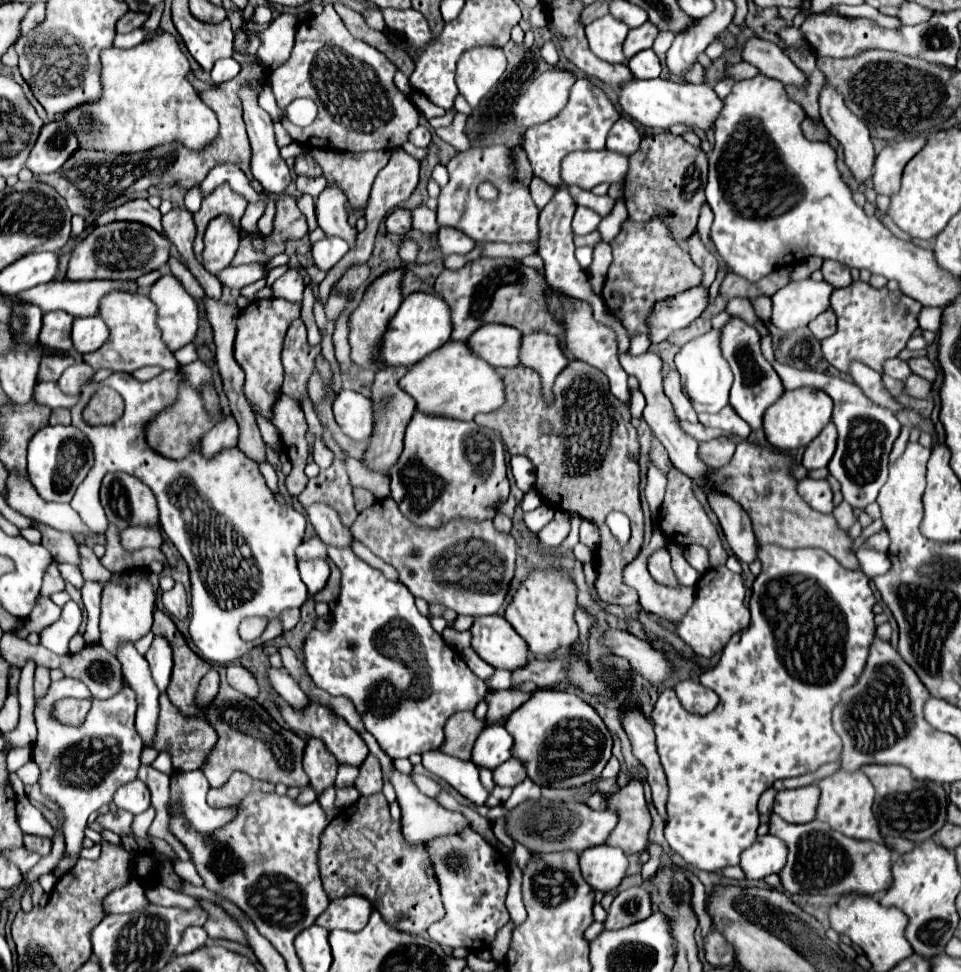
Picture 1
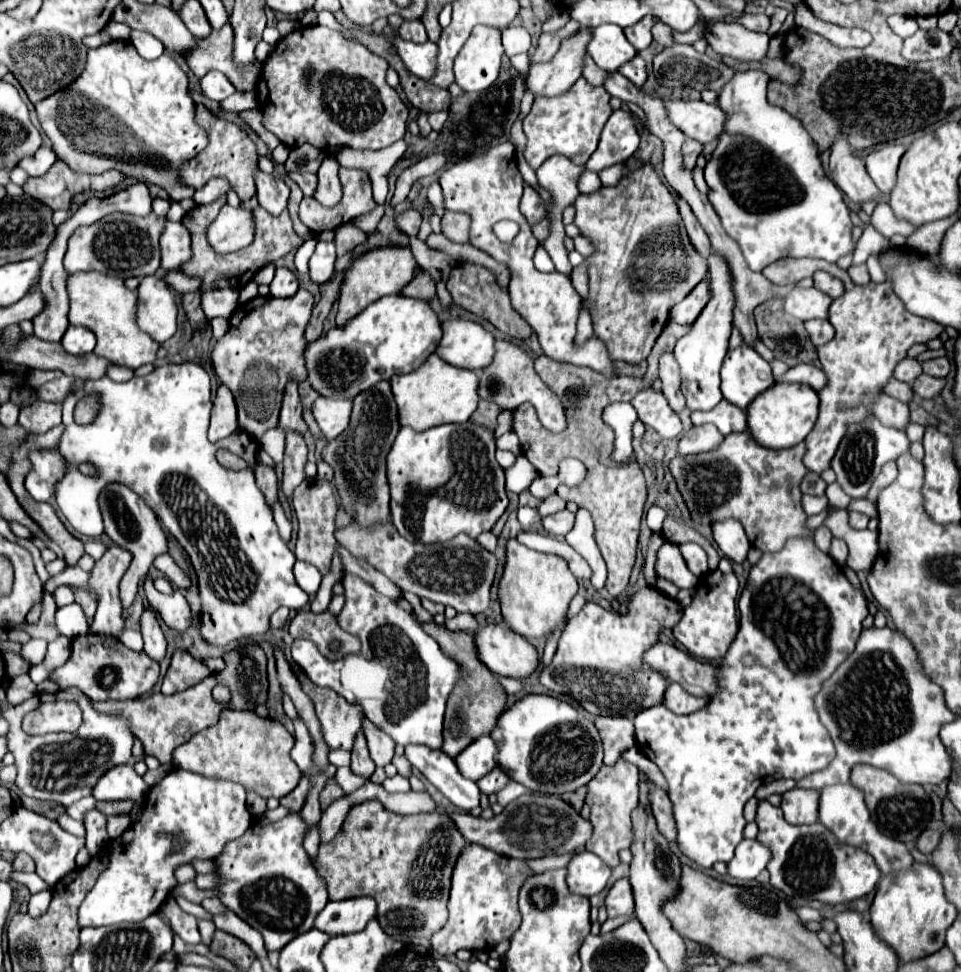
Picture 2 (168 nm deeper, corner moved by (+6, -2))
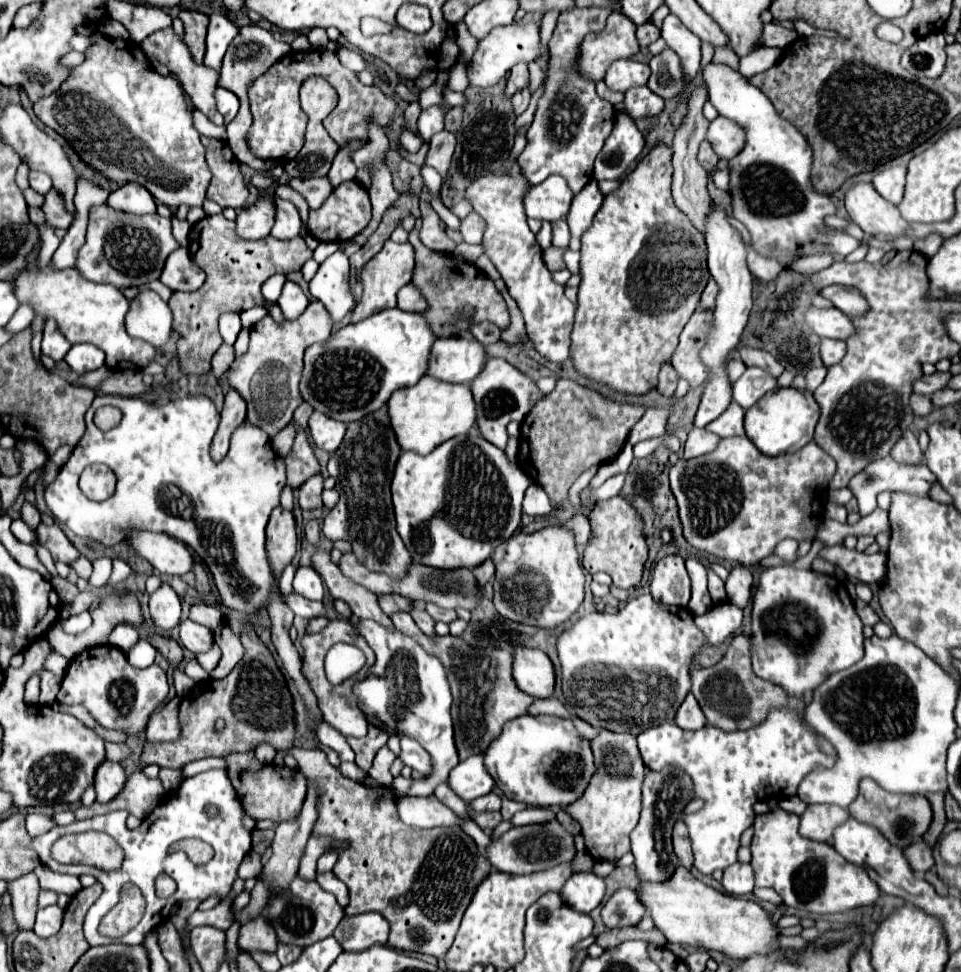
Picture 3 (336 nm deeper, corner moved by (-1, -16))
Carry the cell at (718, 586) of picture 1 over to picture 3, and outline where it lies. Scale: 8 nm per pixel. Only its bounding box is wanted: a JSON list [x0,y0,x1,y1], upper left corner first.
[694,602,742,646]

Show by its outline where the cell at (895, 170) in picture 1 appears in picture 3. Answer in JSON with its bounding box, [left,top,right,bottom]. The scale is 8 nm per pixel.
[872,166,906,206]

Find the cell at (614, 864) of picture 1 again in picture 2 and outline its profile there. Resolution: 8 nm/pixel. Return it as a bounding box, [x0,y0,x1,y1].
[567,852,611,896]

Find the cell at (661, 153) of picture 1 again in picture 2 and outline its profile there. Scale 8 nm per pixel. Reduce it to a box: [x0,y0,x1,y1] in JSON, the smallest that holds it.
[683,138,703,170]

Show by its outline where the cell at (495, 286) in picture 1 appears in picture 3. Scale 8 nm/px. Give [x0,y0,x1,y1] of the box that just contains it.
[408,228,510,338]

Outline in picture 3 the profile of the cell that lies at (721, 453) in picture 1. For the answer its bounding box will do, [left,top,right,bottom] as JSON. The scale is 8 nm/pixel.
[684,428,718,458]

